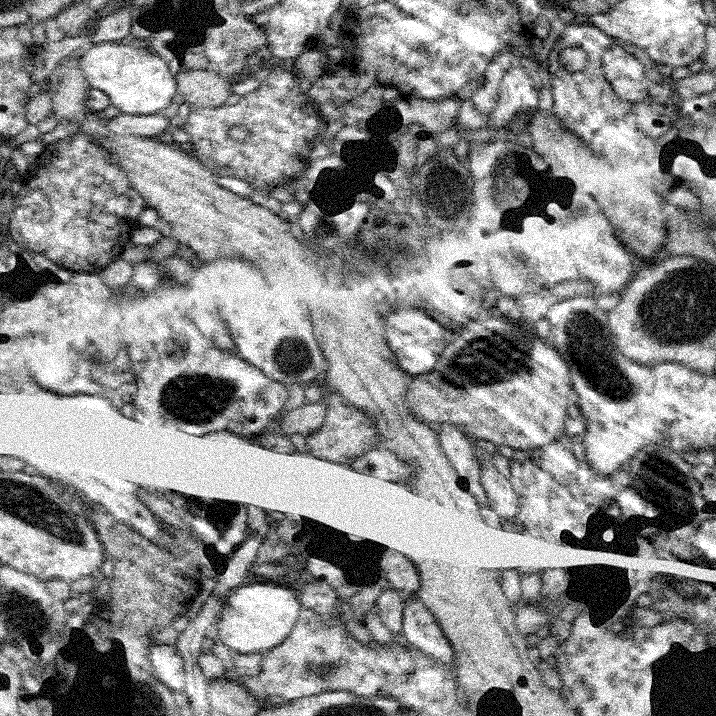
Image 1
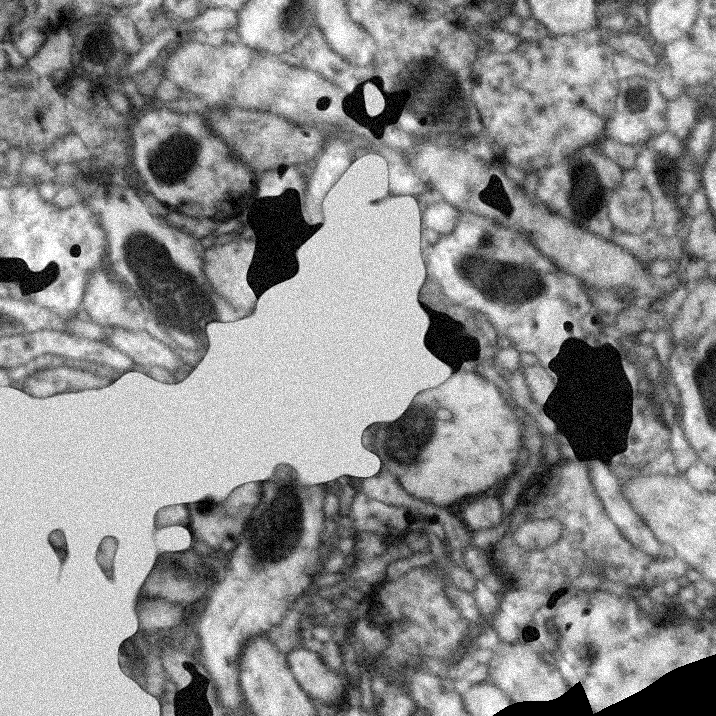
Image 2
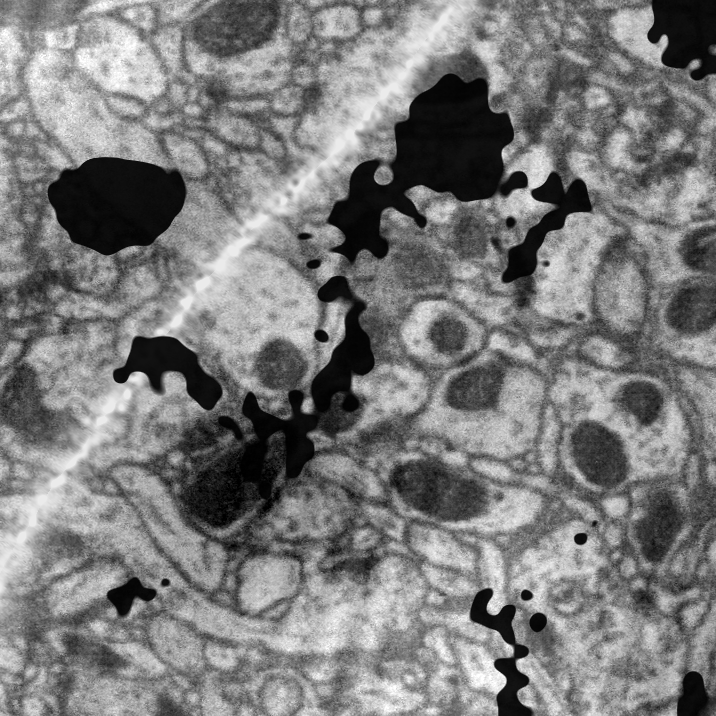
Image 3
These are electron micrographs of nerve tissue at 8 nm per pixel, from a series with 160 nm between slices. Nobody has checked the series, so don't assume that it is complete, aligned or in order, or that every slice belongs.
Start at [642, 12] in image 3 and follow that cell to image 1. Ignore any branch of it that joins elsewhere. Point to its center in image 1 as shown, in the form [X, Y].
[667, 18]

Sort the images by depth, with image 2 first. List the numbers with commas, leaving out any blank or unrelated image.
2, 3, 1

